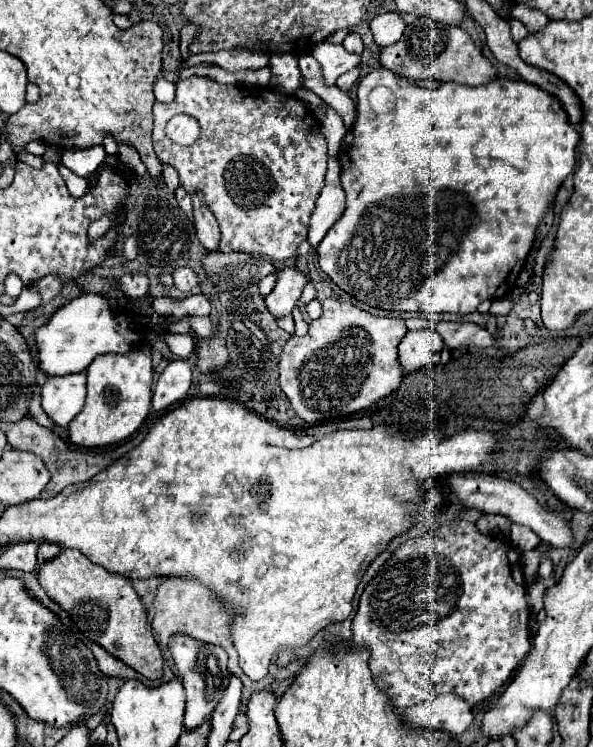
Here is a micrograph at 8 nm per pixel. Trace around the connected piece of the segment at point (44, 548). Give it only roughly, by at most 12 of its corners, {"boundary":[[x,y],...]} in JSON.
{"boundary":[[48,541],[38,547],[38,563],[56,557],[60,553],[58,543]]}

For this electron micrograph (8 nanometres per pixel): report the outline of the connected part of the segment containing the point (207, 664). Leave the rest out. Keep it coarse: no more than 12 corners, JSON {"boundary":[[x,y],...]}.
{"boundary":[[192,637],[170,639],[186,689],[184,727],[200,727],[228,687],[228,655]]}

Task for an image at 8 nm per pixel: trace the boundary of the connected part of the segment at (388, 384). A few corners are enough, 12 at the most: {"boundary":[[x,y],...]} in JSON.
{"boundary":[[322,301],[280,357],[306,423],[360,413],[402,381],[404,319]]}

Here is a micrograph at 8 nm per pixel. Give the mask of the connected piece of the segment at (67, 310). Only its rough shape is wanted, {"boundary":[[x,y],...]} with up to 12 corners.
{"boundary":[[84,293],[36,329],[48,377],[142,343],[130,317]]}

